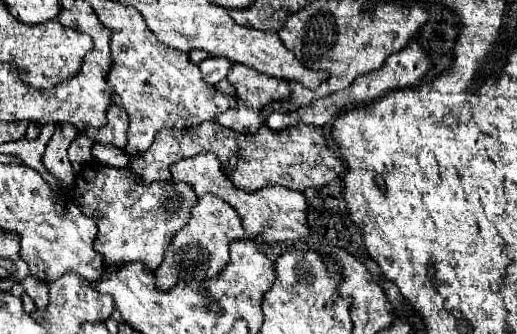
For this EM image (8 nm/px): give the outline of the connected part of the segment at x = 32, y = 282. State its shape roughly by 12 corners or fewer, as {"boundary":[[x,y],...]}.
{"boundary":[[28,276],[24,290],[34,298],[36,308],[48,302],[48,286]]}

